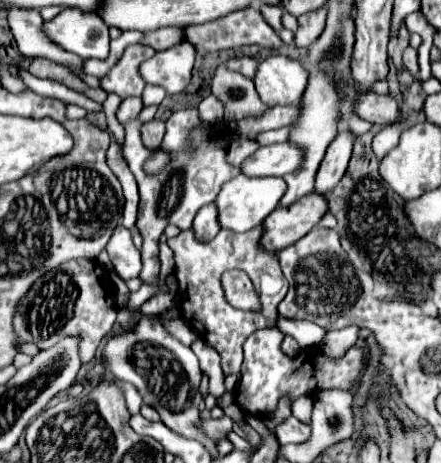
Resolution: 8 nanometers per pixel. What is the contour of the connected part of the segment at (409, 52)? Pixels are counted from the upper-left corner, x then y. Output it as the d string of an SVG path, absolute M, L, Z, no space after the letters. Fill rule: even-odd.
M406 47L404 51L404 65L412 75L418 75L418 51L412 47Z

